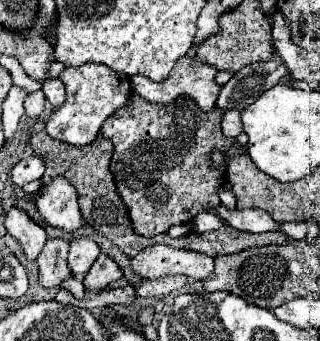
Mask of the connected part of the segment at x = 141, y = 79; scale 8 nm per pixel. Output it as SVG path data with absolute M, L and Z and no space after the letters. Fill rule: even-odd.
M184 56L182 60L178 60L178 64L172 68L172 72L168 74L168 78L164 82L152 82L146 76L132 76L132 90L136 94L140 94L144 100L154 102L154 104L172 104L176 98L186 96L186 98L192 98L200 110L210 112L216 106L216 98L220 92L218 86L226 84L230 78L232 78L232 72L218 72L216 74L216 68L204 66L198 58L190 60ZM214 76L216 76L216 82L214 82Z

